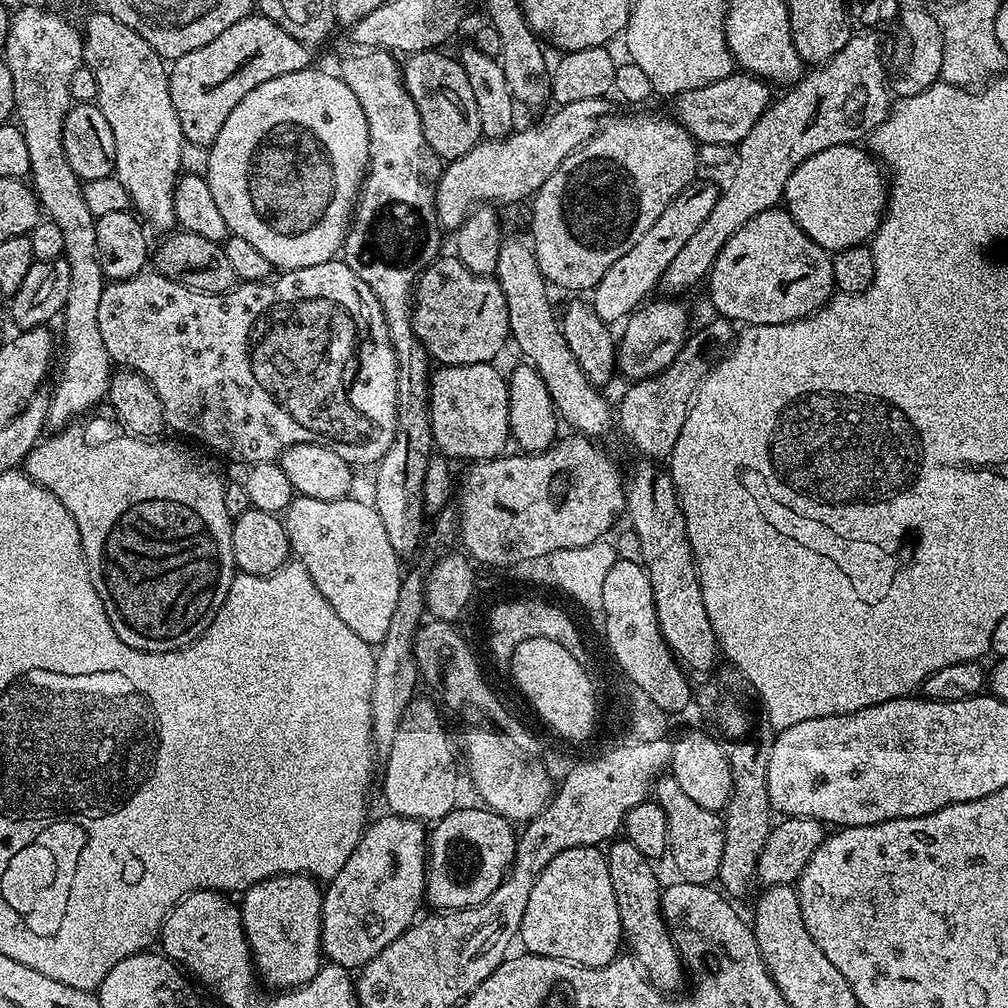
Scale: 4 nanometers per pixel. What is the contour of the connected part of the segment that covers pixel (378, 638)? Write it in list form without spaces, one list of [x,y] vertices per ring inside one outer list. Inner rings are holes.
[[[299,494],[293,495],[287,508],[282,513],[284,529],[288,535],[288,546],[291,555],[303,566],[306,574],[318,586],[322,598],[330,602],[334,614],[358,634],[367,644],[379,646],[386,638],[390,617],[398,598],[402,577],[401,557],[397,556],[394,546],[390,546],[390,537],[382,527],[382,518],[378,518],[378,510],[364,500],[323,500]]]

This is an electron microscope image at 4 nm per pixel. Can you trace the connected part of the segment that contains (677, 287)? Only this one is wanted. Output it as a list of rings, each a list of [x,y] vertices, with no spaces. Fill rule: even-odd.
[[[860,30],[860,33],[857,36],[849,35],[847,39],[845,39],[844,45],[840,48],[835,49],[831,53],[832,56],[828,61],[825,62],[821,68],[816,68],[813,72],[805,71],[803,75],[801,75],[800,79],[795,81],[787,89],[788,92],[785,94],[781,100],[778,98],[773,99],[765,110],[765,112],[758,118],[757,122],[754,123],[754,130],[750,130],[748,134],[746,134],[746,138],[743,139],[743,142],[737,145],[736,152],[738,152],[738,156],[736,158],[736,169],[732,172],[732,177],[728,180],[728,185],[723,185],[720,197],[718,198],[718,202],[714,206],[714,210],[710,210],[710,218],[706,218],[706,222],[702,222],[702,226],[698,230],[694,230],[694,234],[691,238],[689,238],[686,242],[686,246],[682,246],[682,250],[678,250],[678,258],[674,258],[674,262],[670,262],[670,266],[664,271],[662,277],[662,288],[665,288],[665,293],[668,294],[680,294],[676,292],[680,292],[683,288],[690,288],[694,284],[698,283],[700,280],[703,281],[705,277],[707,277],[708,271],[714,266],[714,262],[716,261],[716,255],[722,250],[722,246],[726,246],[726,242],[737,232],[743,224],[746,222],[750,222],[750,218],[754,218],[758,214],[762,214],[766,210],[770,210],[771,208],[777,207],[784,200],[784,191],[786,190],[786,186],[790,182],[790,174],[794,174],[794,170],[798,168],[806,160],[806,158],[810,158],[814,154],[818,154],[822,150],[826,150],[830,146],[838,146],[839,144],[856,144],[860,142],[860,139],[867,137],[869,134],[874,131],[878,126],[882,126],[882,122],[888,116],[888,109],[892,107],[894,103],[894,96],[890,91],[890,76],[888,78],[888,63],[892,60],[892,55],[896,52],[896,44],[891,40],[890,37],[884,33],[884,30]]]

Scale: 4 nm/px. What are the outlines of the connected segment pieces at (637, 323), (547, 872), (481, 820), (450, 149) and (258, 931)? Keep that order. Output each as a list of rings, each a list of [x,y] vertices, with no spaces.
[[[653,299],[637,308],[623,325],[624,337],[621,335],[618,340],[618,368],[629,376],[629,381],[645,380],[668,368],[689,335],[687,310],[676,301],[679,299],[664,299],[668,300]]]
[[[599,847],[567,849],[558,854],[537,876],[530,890],[530,898],[518,935],[519,943],[524,943],[533,956],[558,958],[571,964],[581,964],[587,968],[601,968],[617,959],[622,948],[622,929],[618,902],[614,898],[614,886],[610,882],[610,870],[605,853]]]
[[[457,806],[447,812],[441,820],[435,821],[433,830],[427,837],[428,879],[424,882],[427,903],[432,903],[436,910],[476,907],[485,903],[505,880],[515,856],[517,829],[513,821],[492,812],[483,806],[463,808]]]
[[[443,51],[411,53],[403,61],[402,68],[410,74],[406,80],[407,90],[421,116],[422,130],[426,142],[441,161],[456,160],[479,144],[482,139],[482,125],[478,118],[478,102],[474,102],[474,90],[470,90],[470,78],[462,70],[459,59],[443,56]]]
[[[302,872],[272,876],[245,889],[240,901],[244,932],[251,946],[257,975],[274,990],[299,988],[316,976],[322,966],[321,906],[319,883]]]

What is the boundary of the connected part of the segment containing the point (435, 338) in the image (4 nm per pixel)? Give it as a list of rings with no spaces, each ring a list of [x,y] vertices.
[[[441,254],[416,281],[412,329],[437,365],[495,361],[510,336],[502,286],[491,275],[469,270],[455,254]]]

